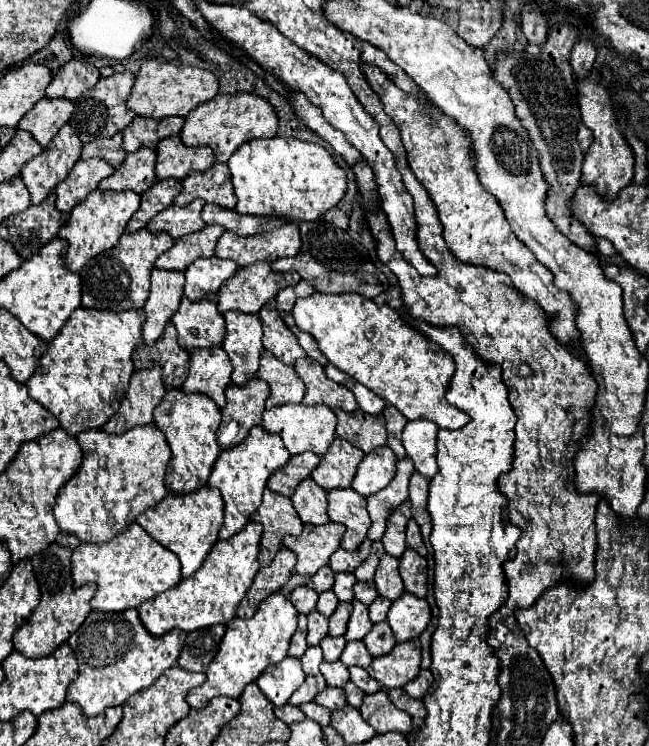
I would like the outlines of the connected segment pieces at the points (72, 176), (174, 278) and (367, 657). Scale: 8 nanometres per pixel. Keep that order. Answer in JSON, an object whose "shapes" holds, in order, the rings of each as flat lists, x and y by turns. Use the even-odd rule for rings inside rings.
{"shapes":[[[79,159,65,181,55,187,57,209,67,213,77,203,81,203,91,191,97,189,97,183,113,173,113,167,103,159]],[[159,271,151,273,151,289,149,299,143,307,147,321,143,325,143,337,147,345,153,345,161,335,165,325,175,315,179,301,183,297,185,277,181,271]],[[347,641,343,653,341,653,341,663,351,667,351,665,359,665,363,669,367,669,373,661,373,655,367,651,363,641]]]}

